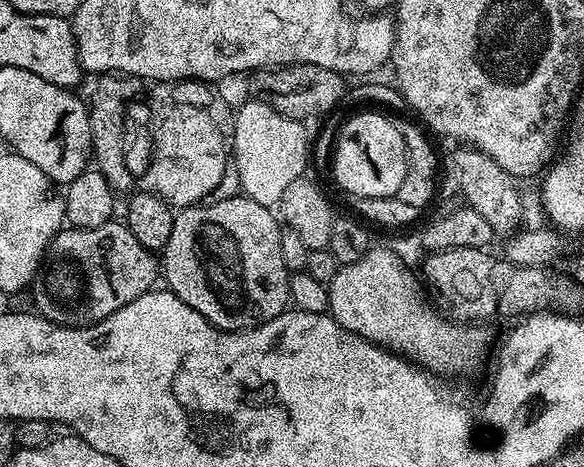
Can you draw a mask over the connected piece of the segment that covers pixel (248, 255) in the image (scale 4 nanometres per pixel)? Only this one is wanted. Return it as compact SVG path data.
M242 195L224 199L212 206L200 203L180 208L175 213L169 243L165 243L161 250L162 280L167 280L166 288L170 292L176 293L211 325L228 329L230 333L256 329L261 323L285 312L291 300L291 278L285 259L281 259L280 228L276 214L268 206Z

